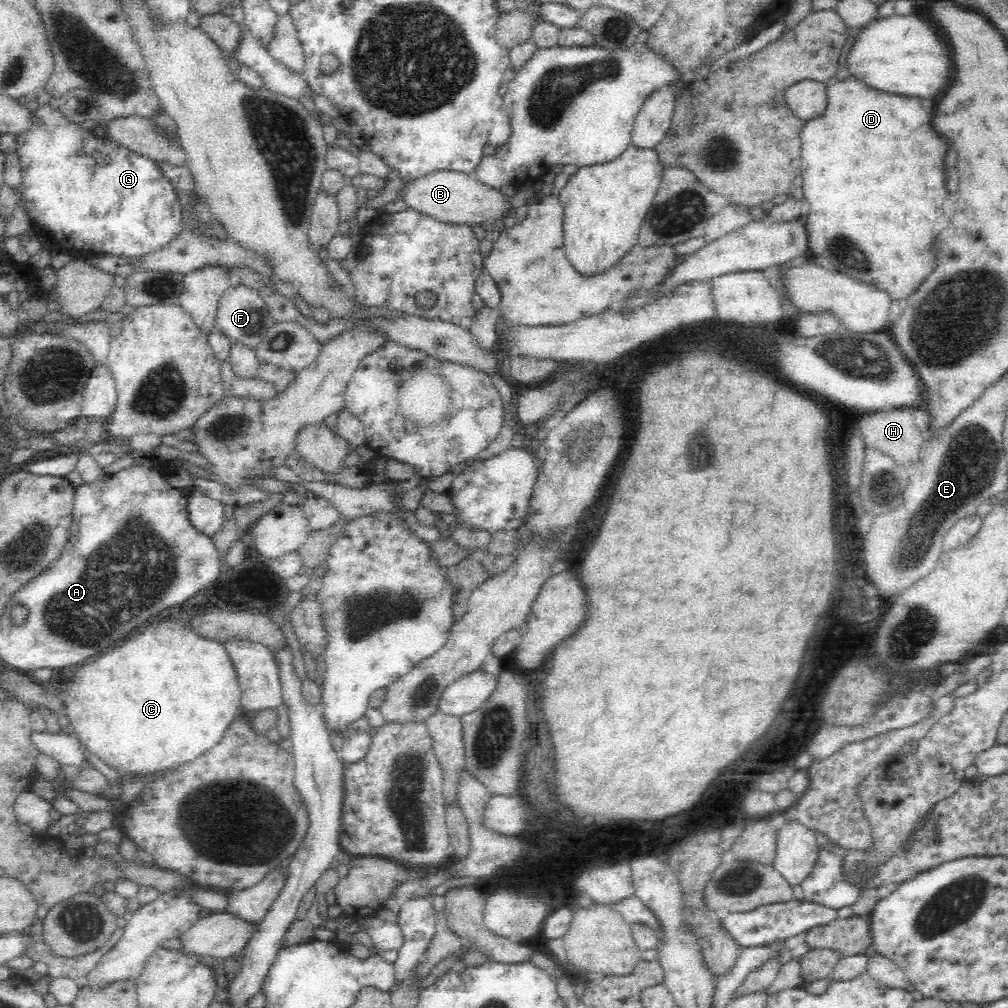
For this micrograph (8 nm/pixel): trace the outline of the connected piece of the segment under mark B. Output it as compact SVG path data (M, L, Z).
M441 170L430 173L416 180L412 180L402 194L406 208L418 209L436 220L446 221L450 224L481 224L485 220L494 222L506 218L513 212L512 197L502 194L496 189L476 179L471 173L453 170Z

